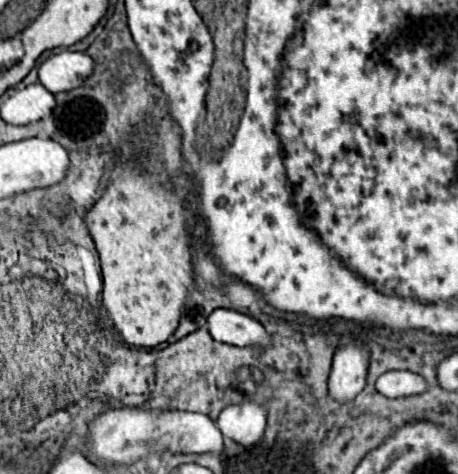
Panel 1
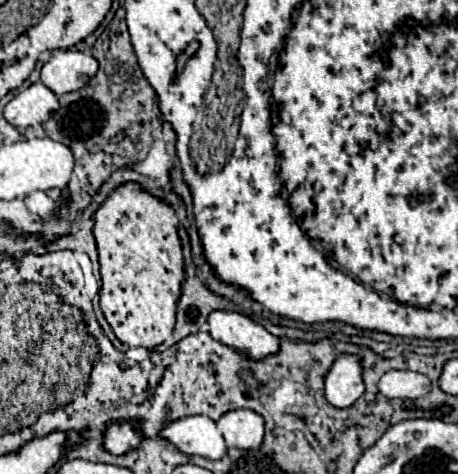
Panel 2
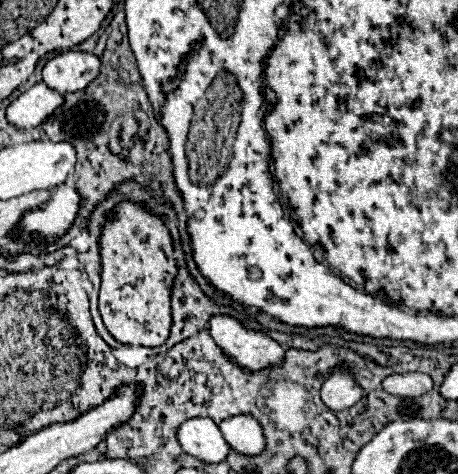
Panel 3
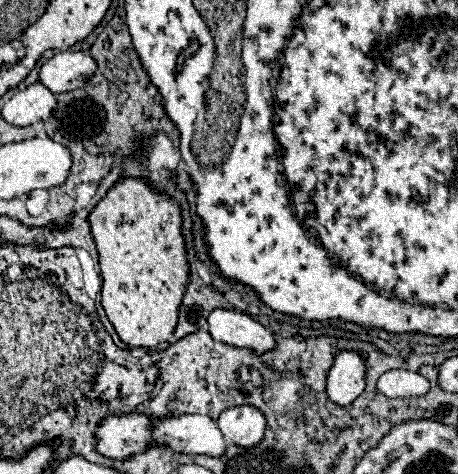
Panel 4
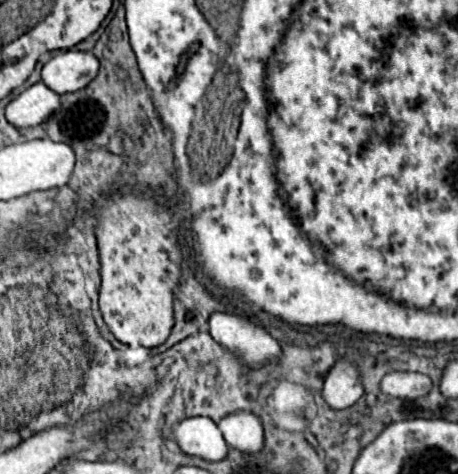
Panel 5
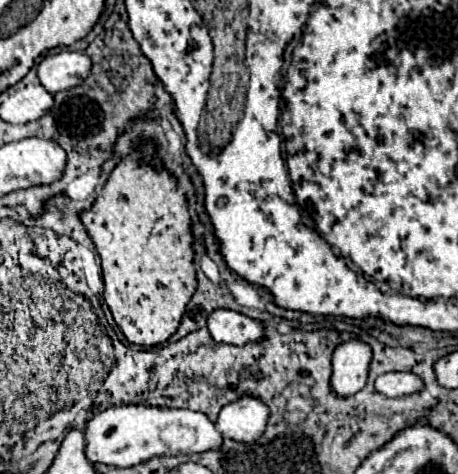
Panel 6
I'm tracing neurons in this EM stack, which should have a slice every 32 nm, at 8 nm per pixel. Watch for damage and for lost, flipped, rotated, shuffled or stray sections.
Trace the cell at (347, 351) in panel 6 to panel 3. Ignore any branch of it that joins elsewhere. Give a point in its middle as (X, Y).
(341, 392)

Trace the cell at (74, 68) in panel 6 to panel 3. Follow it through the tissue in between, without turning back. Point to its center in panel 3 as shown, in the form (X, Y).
(73, 71)

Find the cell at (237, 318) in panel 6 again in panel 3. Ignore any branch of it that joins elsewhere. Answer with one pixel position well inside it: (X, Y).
(254, 351)

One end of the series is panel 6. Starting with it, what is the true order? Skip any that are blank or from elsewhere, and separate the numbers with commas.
6, 1, 4, 2, 5, 3

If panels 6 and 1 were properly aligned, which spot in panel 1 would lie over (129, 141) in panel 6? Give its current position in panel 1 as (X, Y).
(129, 141)

